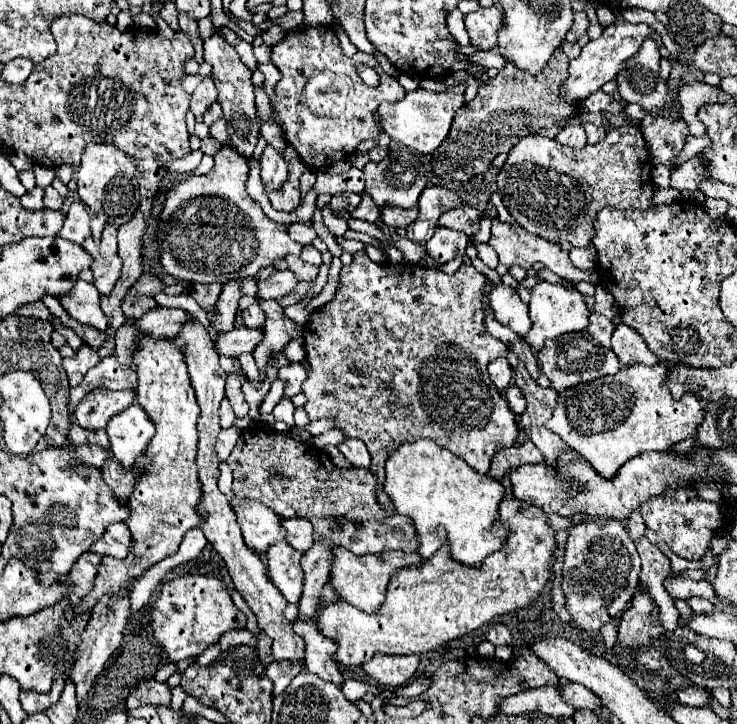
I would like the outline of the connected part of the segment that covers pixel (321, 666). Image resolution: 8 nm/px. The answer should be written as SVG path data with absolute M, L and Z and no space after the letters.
M312 617L306 623L294 621L292 627L306 643L306 657L304 657L306 669L324 681L334 683L336 687L342 687L344 677L332 659L332 655L336 653L336 643L332 643L332 639L326 639L324 635L320 635L320 631L316 627L316 619Z

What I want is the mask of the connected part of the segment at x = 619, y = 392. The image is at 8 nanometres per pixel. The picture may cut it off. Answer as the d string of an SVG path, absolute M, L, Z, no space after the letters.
M664 363L650 367L632 365L616 375L560 391L556 409L546 421L546 427L558 433L600 477L612 479L618 469L636 455L668 451L682 439L696 439L696 427L704 419L700 397L684 395L680 401L674 401L664 387L666 375L668 367Z

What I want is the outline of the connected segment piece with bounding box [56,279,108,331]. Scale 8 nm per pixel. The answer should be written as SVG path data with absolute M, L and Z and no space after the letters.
M78 279L68 293L58 295L56 299L64 307L64 311L76 321L106 331L108 321L100 309L100 293L96 291L96 287L92 287L92 283Z

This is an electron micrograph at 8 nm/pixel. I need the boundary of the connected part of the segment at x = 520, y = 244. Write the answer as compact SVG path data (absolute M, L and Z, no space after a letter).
M498 217L492 219L492 237L488 241L488 245L498 253L500 257L500 263L504 263L508 269L512 265L520 265L524 269L530 269L534 263L542 263L546 269L550 269L552 273L564 277L564 279L570 279L570 281L592 281L594 285L598 285L598 275L596 271L580 271L572 265L570 257L568 257L568 251L564 251L560 245L552 243L552 241L546 241L534 233L528 233L524 231L520 225L516 225L514 221L508 221L508 223L502 223Z

